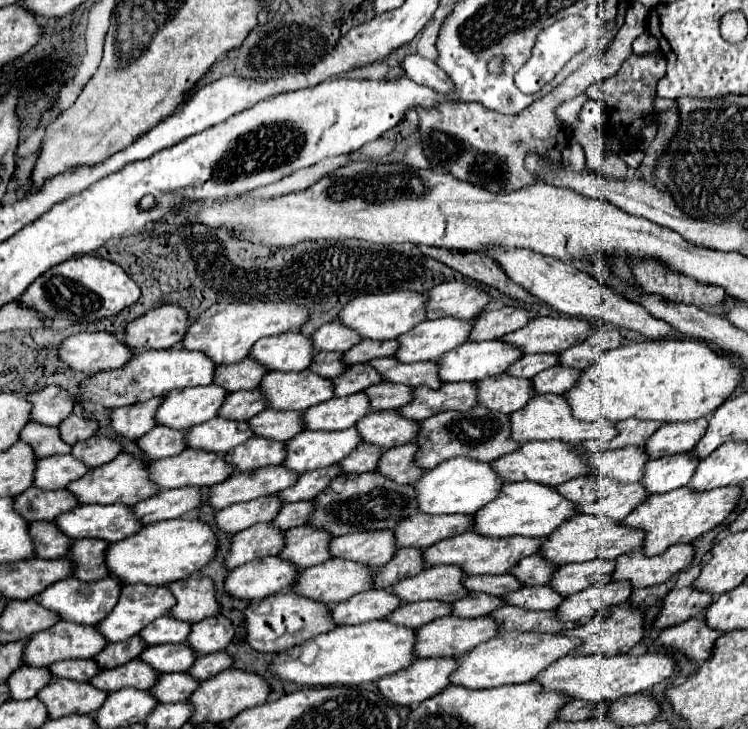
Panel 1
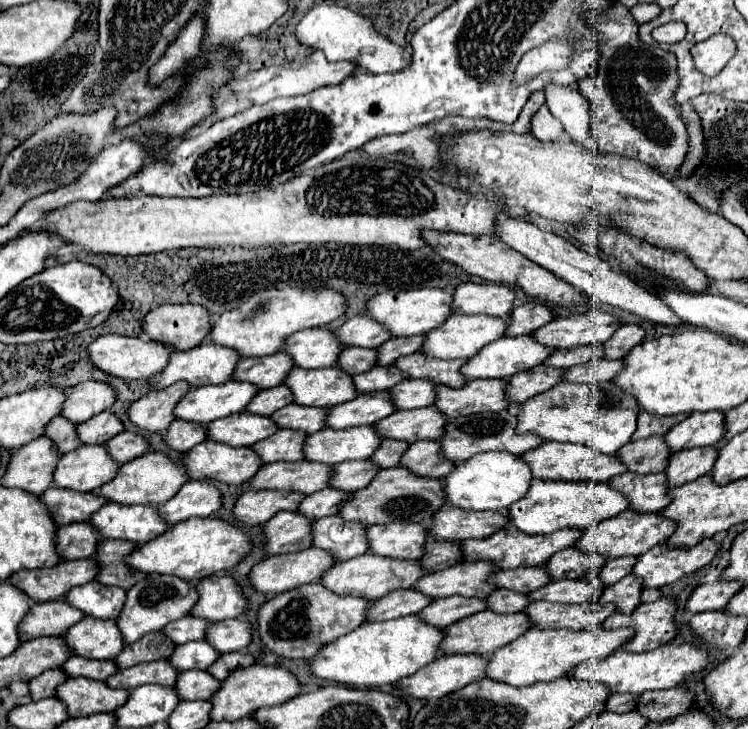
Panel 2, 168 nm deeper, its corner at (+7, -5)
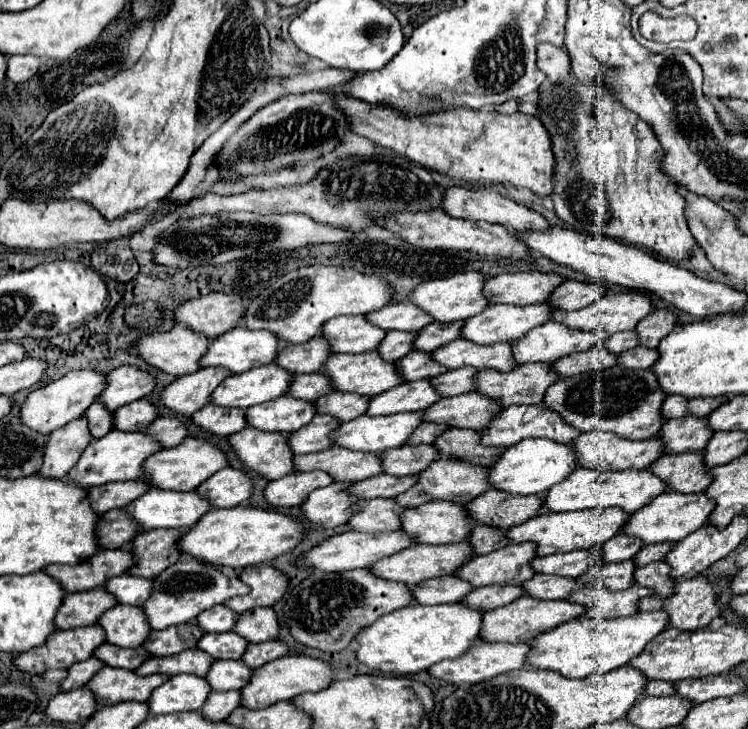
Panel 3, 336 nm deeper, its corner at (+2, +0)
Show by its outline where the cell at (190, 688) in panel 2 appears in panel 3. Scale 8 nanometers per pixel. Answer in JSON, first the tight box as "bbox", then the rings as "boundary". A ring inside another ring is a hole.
{"bbox":[206,661,252,691],"boundary":[[[214,661],[206,679],[212,691],[230,691],[230,689],[244,687],[250,675],[252,675],[252,669],[248,669],[244,663]]]}

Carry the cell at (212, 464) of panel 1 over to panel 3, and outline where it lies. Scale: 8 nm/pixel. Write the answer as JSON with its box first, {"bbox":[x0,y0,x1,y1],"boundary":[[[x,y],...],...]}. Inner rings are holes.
{"bbox":[228,427,292,481],"boundary":[[[246,427],[228,437],[230,447],[238,455],[240,463],[264,477],[266,481],[280,479],[292,473],[292,451],[286,445],[284,433],[264,433]]]}

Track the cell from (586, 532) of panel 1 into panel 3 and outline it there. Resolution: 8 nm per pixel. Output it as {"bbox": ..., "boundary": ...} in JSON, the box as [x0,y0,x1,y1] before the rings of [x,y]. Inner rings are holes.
{"bbox":[620,491,714,545],"boundary":[[[664,491],[654,501],[650,501],[642,509],[634,511],[628,517],[628,521],[620,527],[620,535],[628,535],[628,537],[634,537],[634,539],[640,539],[644,545],[666,543],[666,541],[680,541],[688,533],[700,529],[706,523],[706,519],[708,519],[712,509],[714,509],[714,503],[708,497],[704,497],[702,493],[684,495],[684,493]]]}

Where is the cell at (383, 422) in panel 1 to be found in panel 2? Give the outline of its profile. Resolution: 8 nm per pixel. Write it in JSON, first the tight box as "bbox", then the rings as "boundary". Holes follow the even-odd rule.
{"bbox":[375,406,447,442],"boundary":[[[425,406],[415,410],[397,410],[375,426],[383,438],[407,442],[439,440],[439,436],[445,434],[447,416],[437,406]]]}

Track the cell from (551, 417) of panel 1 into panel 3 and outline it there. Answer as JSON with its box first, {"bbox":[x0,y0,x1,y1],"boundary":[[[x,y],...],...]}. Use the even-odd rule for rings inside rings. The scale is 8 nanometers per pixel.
{"bbox":[544,367,664,441],"boundary":[[[610,367],[604,371],[588,371],[576,377],[560,379],[548,387],[544,405],[556,411],[564,423],[586,433],[586,431],[610,431],[624,439],[640,441],[658,435],[664,419],[660,417],[660,405],[664,393],[660,391],[656,377],[650,369],[630,371],[622,367]]]}

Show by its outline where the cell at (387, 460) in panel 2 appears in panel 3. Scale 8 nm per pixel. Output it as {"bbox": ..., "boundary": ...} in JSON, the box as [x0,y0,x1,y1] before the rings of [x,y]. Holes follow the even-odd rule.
{"bbox":[408,423,446,445],"boundary":[[[422,423],[408,439],[408,445],[420,445],[420,443],[432,443],[442,431],[446,431],[444,425],[436,423]]]}

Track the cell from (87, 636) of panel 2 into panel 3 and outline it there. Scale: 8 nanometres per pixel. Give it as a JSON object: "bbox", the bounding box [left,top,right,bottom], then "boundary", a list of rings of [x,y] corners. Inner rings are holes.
{"bbox":[96,605,150,647],"boundary":[[[116,605],[108,609],[96,625],[104,629],[106,643],[116,647],[140,647],[150,633],[142,607]]]}

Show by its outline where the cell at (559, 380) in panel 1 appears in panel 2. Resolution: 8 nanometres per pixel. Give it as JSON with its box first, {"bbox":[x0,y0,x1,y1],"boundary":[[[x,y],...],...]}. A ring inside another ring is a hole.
{"bbox":[565,358,623,384],"boundary":[[[599,358],[599,362],[579,364],[579,368],[569,368],[565,372],[565,380],[569,382],[583,382],[583,384],[600,384],[609,382],[623,369],[622,359],[606,360]]]}

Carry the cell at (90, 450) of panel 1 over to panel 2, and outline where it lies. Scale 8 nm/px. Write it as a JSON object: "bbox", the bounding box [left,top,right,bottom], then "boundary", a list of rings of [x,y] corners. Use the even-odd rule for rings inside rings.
{"bbox":[107,432,149,464],"boundary":[[[121,432],[119,436],[111,438],[107,442],[107,448],[111,452],[111,456],[115,460],[119,460],[119,464],[125,464],[133,458],[139,458],[143,454],[149,452],[149,442],[135,432]]]}

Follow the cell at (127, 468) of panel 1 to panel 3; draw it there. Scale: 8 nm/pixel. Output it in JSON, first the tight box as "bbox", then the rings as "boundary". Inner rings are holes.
{"bbox":[144,439,226,491],"boundary":[[[184,439],[184,443],[172,449],[162,449],[144,461],[144,481],[156,489],[194,491],[202,481],[206,481],[210,475],[214,475],[224,467],[226,467],[226,455],[218,451],[212,443],[202,439]]]}

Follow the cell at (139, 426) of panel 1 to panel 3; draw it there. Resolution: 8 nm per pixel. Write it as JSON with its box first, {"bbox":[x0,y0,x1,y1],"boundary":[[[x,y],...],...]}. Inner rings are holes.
{"bbox":[160,367,230,417],"boundary":[[[204,367],[204,369],[198,369],[194,373],[176,377],[160,393],[160,401],[168,411],[172,411],[176,415],[190,417],[194,411],[202,409],[208,403],[210,393],[228,375],[230,373],[222,367]]]}

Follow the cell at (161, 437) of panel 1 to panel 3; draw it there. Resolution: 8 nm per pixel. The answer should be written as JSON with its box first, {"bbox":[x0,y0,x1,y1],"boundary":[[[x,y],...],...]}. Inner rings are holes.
{"bbox":[192,403,246,437],"boundary":[[[212,403],[202,407],[200,411],[196,411],[192,415],[192,423],[198,425],[202,431],[208,431],[208,433],[220,435],[220,437],[228,437],[246,427],[242,409],[224,409],[224,407],[216,407]]]}

